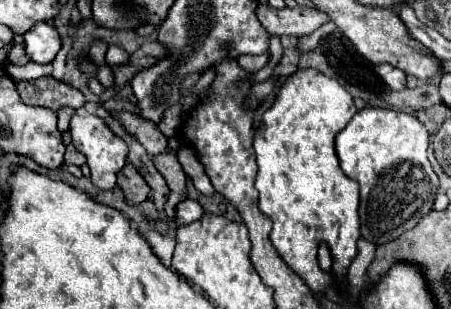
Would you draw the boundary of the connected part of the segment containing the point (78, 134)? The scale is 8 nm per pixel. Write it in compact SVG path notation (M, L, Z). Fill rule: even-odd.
M84 108L76 110L72 120L70 120L70 136L72 136L72 144L78 152L82 152L88 158L88 166L90 166L90 180L106 190L112 188L116 184L116 174L118 170L124 166L126 162L126 154L128 154L128 146L124 144L122 138L114 136L112 130L106 126L106 122L96 116L96 114L88 114Z

